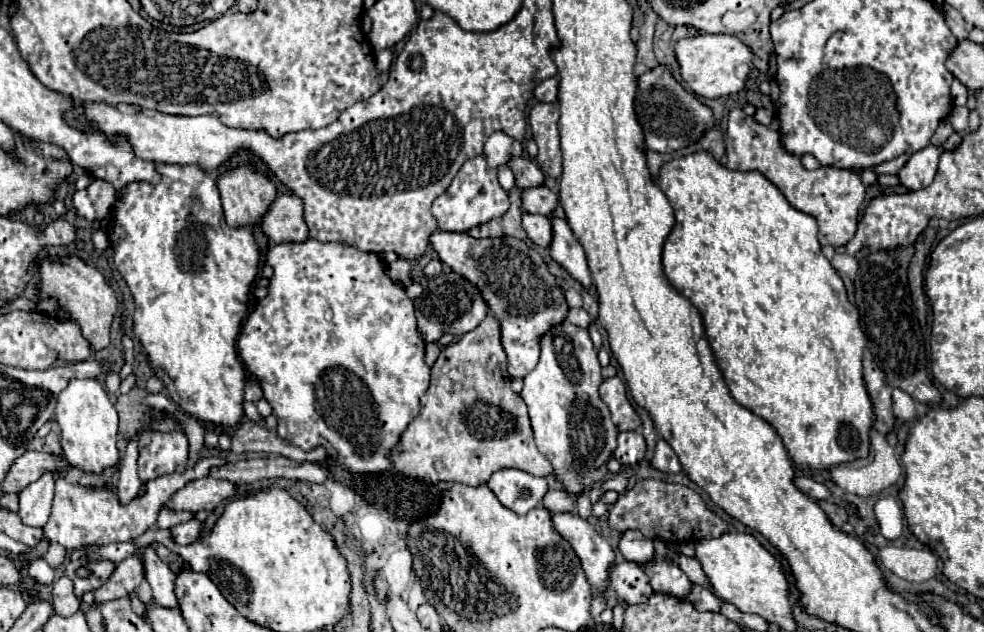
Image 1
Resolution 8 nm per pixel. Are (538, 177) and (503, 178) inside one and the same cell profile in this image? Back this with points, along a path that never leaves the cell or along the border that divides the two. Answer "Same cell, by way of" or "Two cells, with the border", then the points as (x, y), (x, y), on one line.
Two cells, with the border (507, 165), (508, 168), (510, 168), (510, 170), (514, 173), (515, 187)

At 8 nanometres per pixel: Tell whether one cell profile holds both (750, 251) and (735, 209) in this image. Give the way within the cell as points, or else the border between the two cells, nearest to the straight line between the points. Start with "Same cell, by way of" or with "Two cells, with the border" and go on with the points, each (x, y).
Same cell, by way of (737, 232)

